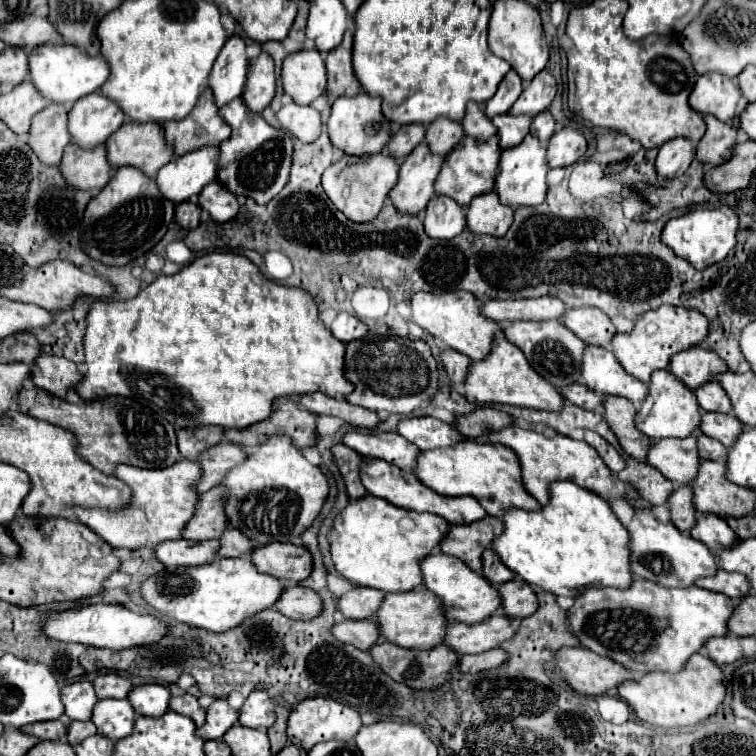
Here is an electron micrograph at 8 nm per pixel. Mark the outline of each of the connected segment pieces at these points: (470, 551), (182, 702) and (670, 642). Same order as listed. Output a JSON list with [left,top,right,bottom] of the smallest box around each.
[[440,516,502,572],[170,694,206,728],[568,580,736,672]]

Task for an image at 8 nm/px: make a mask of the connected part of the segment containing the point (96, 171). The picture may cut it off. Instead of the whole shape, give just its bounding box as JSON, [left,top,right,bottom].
[60,144,110,192]

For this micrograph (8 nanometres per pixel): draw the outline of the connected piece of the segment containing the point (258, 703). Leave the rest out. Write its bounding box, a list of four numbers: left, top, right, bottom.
[238,690,276,730]

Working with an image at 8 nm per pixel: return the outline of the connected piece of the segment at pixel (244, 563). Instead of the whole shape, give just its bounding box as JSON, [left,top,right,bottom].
[142,558,284,632]

